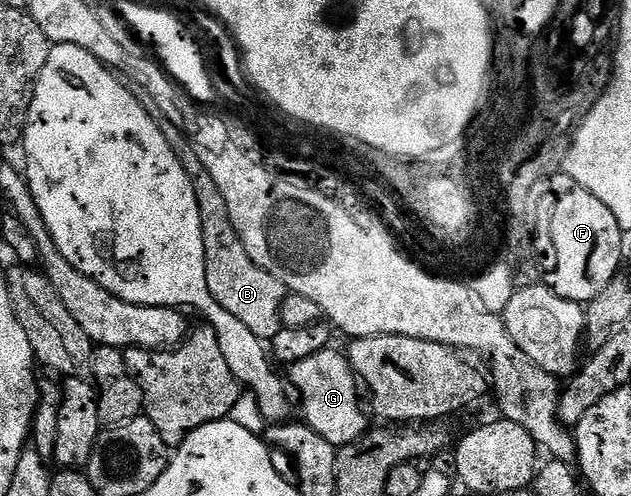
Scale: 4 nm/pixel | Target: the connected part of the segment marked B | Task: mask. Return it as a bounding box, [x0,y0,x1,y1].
[162,121,289,340]

